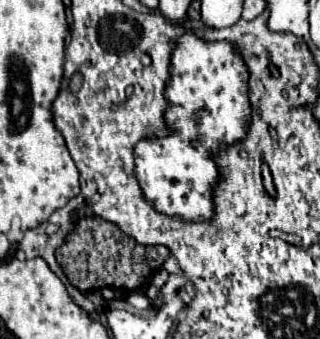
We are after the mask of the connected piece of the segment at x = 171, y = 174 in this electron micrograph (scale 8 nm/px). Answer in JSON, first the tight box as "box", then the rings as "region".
{"box":[135,32,249,220],"region":[[[187,32],[181,36],[181,40],[177,42],[175,46],[175,52],[173,52],[173,58],[171,58],[171,80],[169,80],[169,86],[165,90],[165,98],[169,102],[169,110],[165,114],[165,120],[167,120],[167,126],[173,130],[171,136],[165,136],[165,138],[145,138],[141,140],[137,146],[135,146],[135,174],[137,174],[137,180],[143,188],[143,194],[147,200],[153,202],[153,206],[157,206],[157,210],[161,210],[163,214],[169,214],[169,216],[179,216],[179,218],[185,218],[185,220],[207,220],[213,216],[213,186],[217,182],[217,166],[213,164],[211,156],[225,144],[229,142],[237,142],[245,136],[245,130],[247,130],[247,120],[249,120],[249,100],[247,100],[247,70],[245,70],[245,64],[241,62],[241,56],[237,54],[237,50],[229,44],[229,42],[205,42],[201,38],[197,38],[195,34]]]}

